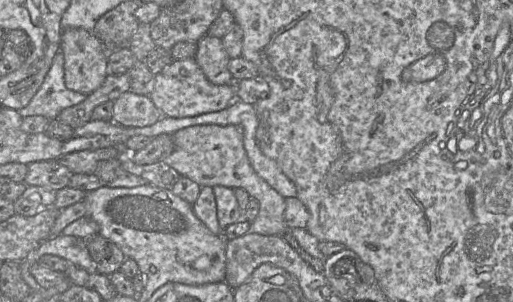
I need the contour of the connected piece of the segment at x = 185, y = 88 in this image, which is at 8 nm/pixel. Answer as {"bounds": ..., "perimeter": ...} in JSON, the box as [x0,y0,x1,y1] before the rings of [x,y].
{"bounds":[149,58,235,118],"perimeter":[[[195,58],[174,60],[155,75],[149,97],[163,116],[182,118],[217,112],[227,108],[235,99],[235,83],[215,85],[203,73]]]}

